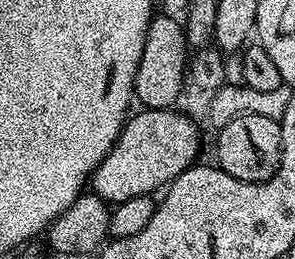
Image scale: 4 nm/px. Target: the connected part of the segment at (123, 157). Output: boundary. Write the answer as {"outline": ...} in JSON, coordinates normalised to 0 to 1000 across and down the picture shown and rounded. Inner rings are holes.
{"outline":[[[471,425],[431,456],[400,541],[380,560],[366,606],[312,680],[315,749],[383,792],[434,776],[434,761],[522,753],[546,741],[610,668],[661,641],[671,598],[675,479],[614,425]]]}

